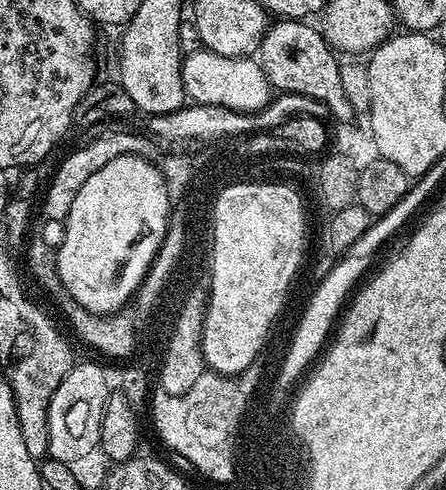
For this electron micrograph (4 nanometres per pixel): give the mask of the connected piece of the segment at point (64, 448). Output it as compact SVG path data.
M93 362L78 363L69 370L67 376L60 382L51 398L51 404L48 406L48 457L50 459L75 466L77 462L85 459L93 450L95 452L98 449L102 428L102 422L99 421L99 414L102 414L101 404L106 404L111 392L111 390L103 390L101 375L104 373L106 373L106 369L102 365Z

